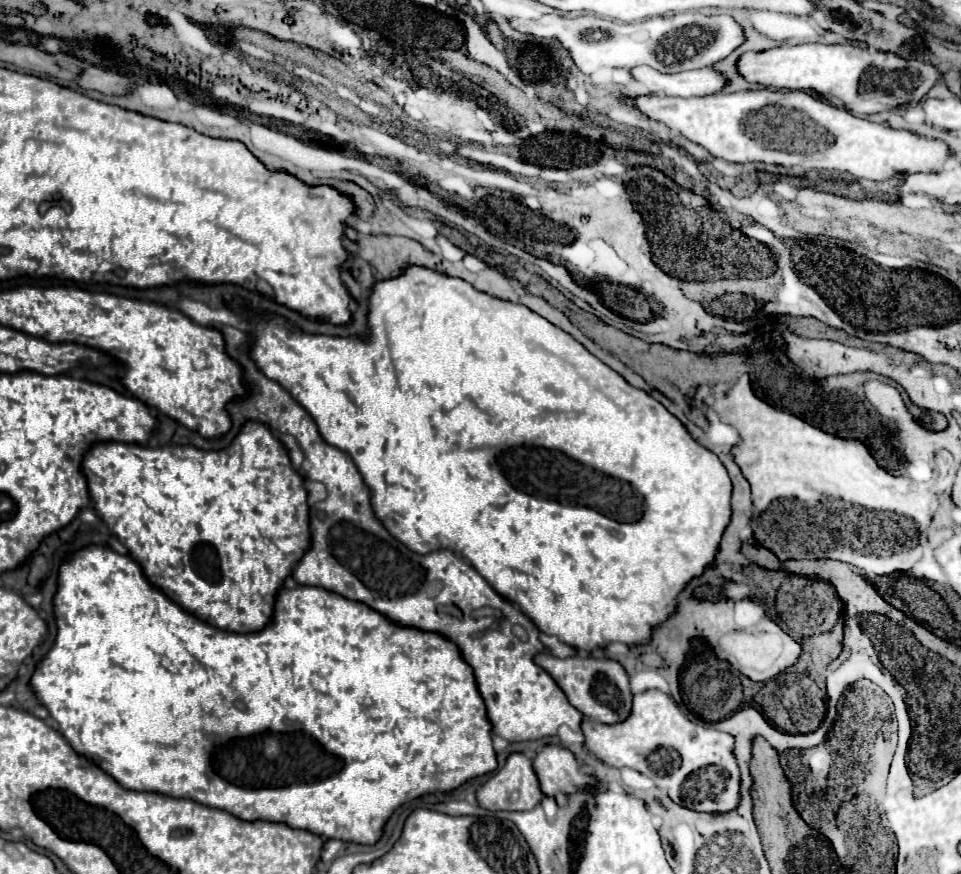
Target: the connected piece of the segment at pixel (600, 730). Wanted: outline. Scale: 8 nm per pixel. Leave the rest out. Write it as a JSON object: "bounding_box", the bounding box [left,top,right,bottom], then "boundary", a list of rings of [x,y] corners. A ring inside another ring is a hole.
{"bounding_box":[583,690,741,814],"boundary":[[[661,690],[633,696],[633,712],[623,724],[599,724],[583,720],[585,746],[605,764],[633,768],[649,776],[667,796],[683,808],[707,814],[727,814],[739,808],[741,770],[733,754],[735,738],[727,732],[691,722]],[[723,786],[723,788],[721,788]]]}

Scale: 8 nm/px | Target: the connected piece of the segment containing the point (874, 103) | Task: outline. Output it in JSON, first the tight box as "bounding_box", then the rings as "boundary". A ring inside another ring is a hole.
{"bounding_box":[737,44,939,114],"boundary":[[[797,44],[759,52],[745,52],[737,60],[737,72],[753,84],[777,90],[813,90],[829,104],[853,114],[873,114],[893,108],[911,108],[937,84],[939,72],[917,60],[899,60],[883,52],[867,52],[859,46]]]}

